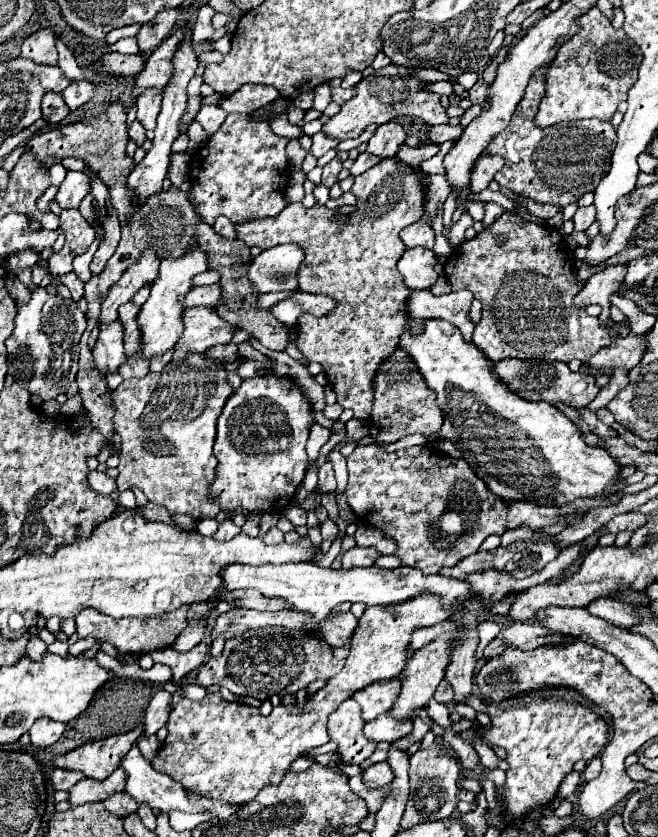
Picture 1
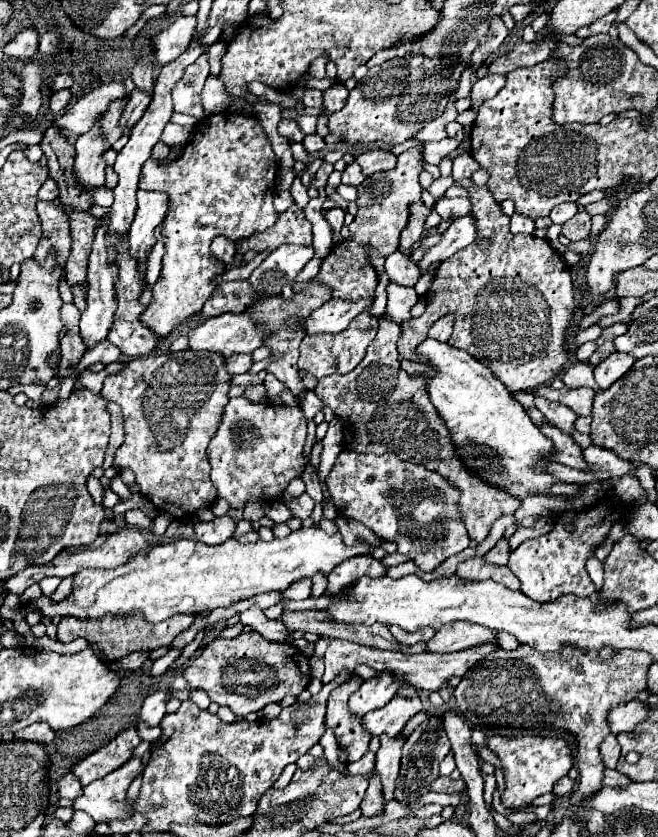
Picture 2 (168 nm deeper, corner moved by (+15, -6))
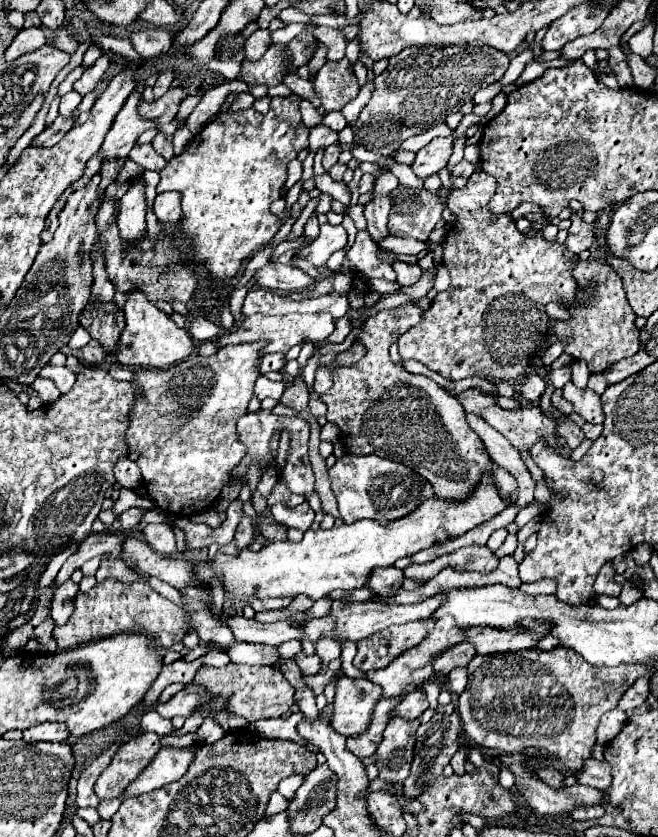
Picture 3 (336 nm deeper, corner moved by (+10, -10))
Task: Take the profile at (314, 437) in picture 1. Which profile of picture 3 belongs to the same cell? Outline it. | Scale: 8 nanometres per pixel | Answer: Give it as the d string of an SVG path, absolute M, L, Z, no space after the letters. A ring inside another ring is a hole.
M302 502L296 508L288 508L284 504L274 504L270 511L274 520L288 526L288 528L300 528L306 532L314 522L314 510L308 506L308 502Z

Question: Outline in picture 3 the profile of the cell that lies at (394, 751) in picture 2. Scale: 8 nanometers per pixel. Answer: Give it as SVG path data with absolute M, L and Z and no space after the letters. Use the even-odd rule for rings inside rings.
M400 716L392 718L386 726L384 738L374 752L378 778L384 782L404 782L414 756L414 738L420 722L402 720Z

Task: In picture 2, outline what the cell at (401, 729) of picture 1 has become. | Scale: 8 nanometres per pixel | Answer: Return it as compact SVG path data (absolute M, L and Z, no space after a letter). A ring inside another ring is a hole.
M395 696L385 708L379 708L377 712L369 712L367 716L363 716L361 724L371 736L383 736L383 734L397 736L407 724L407 720L421 710L423 706L419 698L409 700L403 696Z

